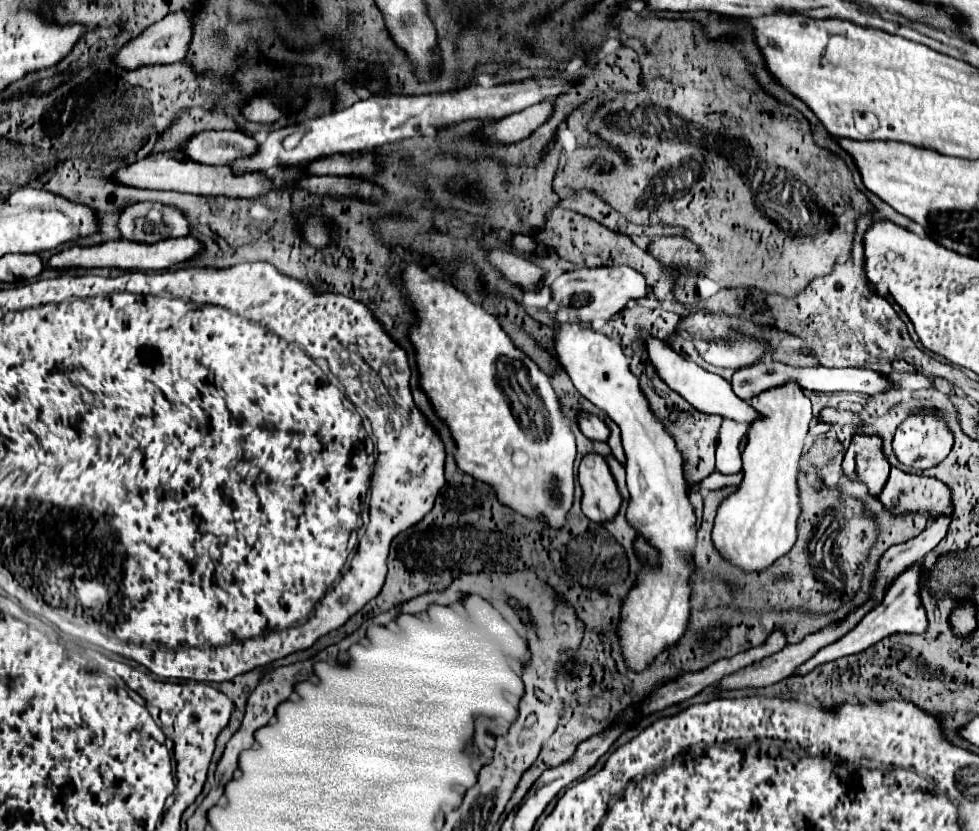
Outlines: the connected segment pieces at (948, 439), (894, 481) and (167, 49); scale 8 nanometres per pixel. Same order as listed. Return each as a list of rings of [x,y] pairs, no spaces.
[[[915,408],[911,414],[899,424],[895,440],[893,440],[893,450],[899,458],[901,464],[923,470],[923,468],[933,468],[937,466],[953,448],[953,432],[947,424],[945,412],[939,408]]]
[[[891,466],[889,480],[879,498],[893,512],[919,512],[927,520],[939,516],[939,512],[953,512],[951,488],[947,484],[921,474],[903,472],[895,466]]]
[[[179,10],[175,14],[169,14],[167,18],[155,22],[147,30],[143,30],[139,36],[129,40],[123,48],[119,48],[113,56],[111,62],[117,64],[123,70],[137,70],[141,66],[151,66],[151,64],[175,64],[185,58],[187,44],[191,40],[191,12]]]

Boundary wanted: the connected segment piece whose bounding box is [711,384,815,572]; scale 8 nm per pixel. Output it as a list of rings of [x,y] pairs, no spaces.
[[[785,384],[779,388],[771,388],[767,392],[761,392],[751,400],[751,406],[755,412],[759,412],[761,418],[757,418],[747,434],[747,444],[743,448],[743,480],[737,486],[733,494],[729,494],[725,500],[721,500],[711,532],[711,540],[719,556],[737,566],[743,572],[763,572],[769,568],[777,558],[787,554],[795,540],[797,540],[797,520],[801,516],[801,500],[799,500],[799,488],[797,488],[797,472],[799,472],[799,458],[805,446],[805,438],[811,426],[815,426],[815,418],[811,414],[811,400],[803,396],[803,390],[797,384]]]

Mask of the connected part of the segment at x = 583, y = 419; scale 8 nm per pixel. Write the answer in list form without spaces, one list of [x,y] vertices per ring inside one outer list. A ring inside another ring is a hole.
[[[583,412],[579,416],[579,426],[581,426],[581,432],[589,438],[589,440],[599,440],[599,442],[607,442],[609,440],[609,426],[605,424],[603,418],[599,416],[593,416],[593,414],[587,414]]]

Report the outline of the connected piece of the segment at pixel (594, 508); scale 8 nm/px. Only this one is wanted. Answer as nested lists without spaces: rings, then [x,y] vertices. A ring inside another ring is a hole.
[[[585,454],[579,464],[579,484],[583,488],[581,508],[593,522],[609,522],[621,506],[621,494],[615,478],[599,454]]]

